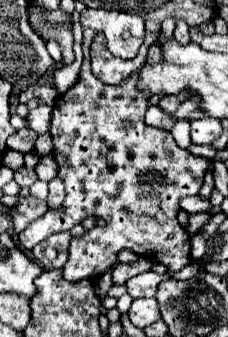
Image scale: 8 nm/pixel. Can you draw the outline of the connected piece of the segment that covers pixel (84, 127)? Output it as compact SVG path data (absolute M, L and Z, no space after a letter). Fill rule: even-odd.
M84 37L84 61L80 69L78 83L62 93L56 99L56 105L52 109L52 127L50 135L54 139L54 155L58 163L58 175L62 177L66 185L66 199L58 209L50 209L42 219L36 219L32 225L28 225L20 235L18 241L26 249L26 239L44 239L48 237L46 231L54 233L54 229L70 229L72 223L68 221L66 213L84 213L84 217L100 217L106 221L106 227L94 227L86 231L82 237L72 237L68 247L68 261L62 267L64 279L80 281L80 279L96 279L102 277L112 265L116 265L118 253L122 249L128 249L132 253L138 253L146 259L152 259L156 263L164 263L168 267L168 275L180 271L188 265L188 251L190 251L190 235L184 231L180 223L176 221L178 215L178 201L186 195L198 193L198 173L200 171L200 187L204 183L204 175L210 167L208 159L198 159L190 155L186 149L180 149L172 137L170 131L162 131L156 127L148 127L144 123L144 113L148 109L146 97L148 93L140 93L136 89L138 73L132 73L118 85L106 85L98 77L94 77L90 69L90 41ZM34 229L44 229L42 235L36 237Z

